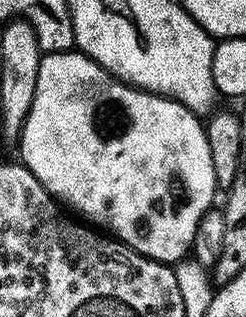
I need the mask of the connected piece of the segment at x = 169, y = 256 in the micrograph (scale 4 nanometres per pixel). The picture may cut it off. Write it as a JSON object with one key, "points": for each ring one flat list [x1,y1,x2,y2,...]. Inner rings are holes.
{"points":[[74,49,43,56,40,63,40,76,36,78,36,99,32,99,26,125,22,128,21,145,21,164,30,168,32,175,40,179,42,186,52,194,55,201,61,203,67,210,73,211,79,218,101,227,107,234,123,241,137,253,141,253,143,257,151,257,153,261,175,263,191,252,196,227,200,227,200,219,215,204,214,192,220,189,216,171,212,171,212,151,208,147,206,130,199,114,192,112,191,109,184,107,171,97,161,97,158,93,147,93,144,89,135,89,134,86,111,76,106,69,96,64,85,53]]}

